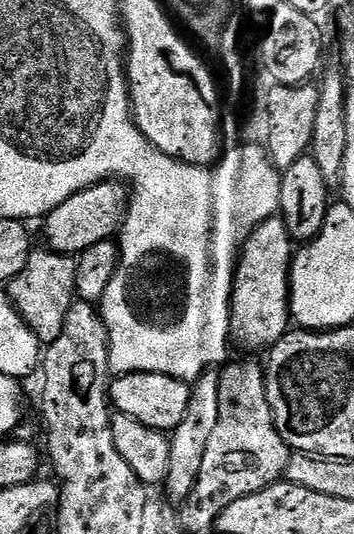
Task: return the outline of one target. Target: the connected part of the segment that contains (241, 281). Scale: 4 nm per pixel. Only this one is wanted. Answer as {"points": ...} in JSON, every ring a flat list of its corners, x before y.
{"points":[[280,216,267,218,245,240,237,258,231,294,229,337,235,345,238,343,248,350,262,352,271,349,289,331,288,288,293,257,294,242]]}

